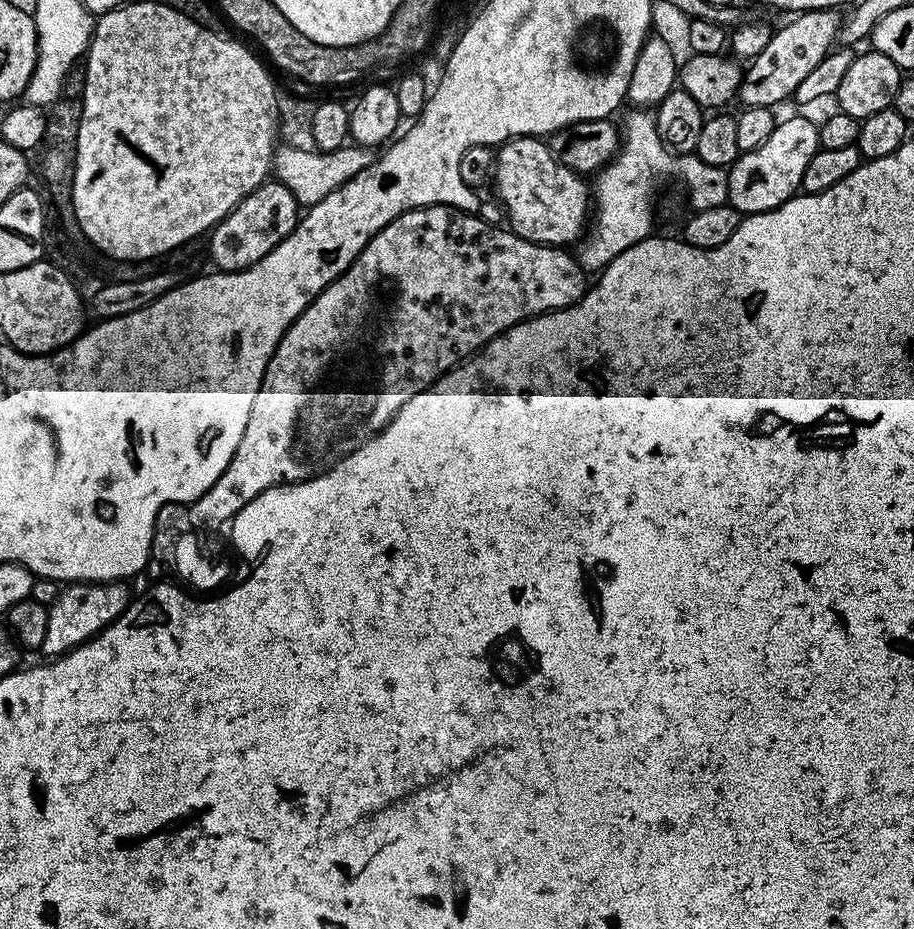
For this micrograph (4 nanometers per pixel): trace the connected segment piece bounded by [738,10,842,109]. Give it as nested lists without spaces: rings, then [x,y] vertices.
[[[804,10],[793,15],[796,17],[789,24],[777,27],[762,54],[747,65],[748,73],[745,76],[743,73],[738,84],[739,103],[745,108],[775,109],[776,104],[792,98],[814,66],[818,66],[837,43],[842,23],[838,13],[836,10]]]

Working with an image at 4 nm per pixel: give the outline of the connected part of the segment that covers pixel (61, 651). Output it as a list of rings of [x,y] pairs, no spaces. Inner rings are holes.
[[[124,582],[110,584],[69,583],[58,594],[54,603],[47,605],[46,638],[43,639],[39,651],[48,655],[45,657],[55,658],[66,655],[78,645],[85,644],[87,640],[93,640],[103,628],[113,624],[128,609],[130,603],[128,586]]]

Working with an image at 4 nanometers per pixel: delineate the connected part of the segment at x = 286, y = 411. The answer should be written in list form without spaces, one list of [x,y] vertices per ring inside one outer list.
[[[435,204],[429,208],[415,208],[413,212],[403,212],[394,222],[390,222],[364,247],[356,256],[356,261],[347,268],[333,284],[328,284],[316,297],[311,306],[305,310],[286,330],[286,334],[278,342],[270,362],[266,366],[266,374],[262,378],[262,386],[254,398],[254,406],[250,406],[250,419],[246,422],[246,430],[242,430],[242,442],[238,442],[238,450],[234,450],[234,458],[222,470],[222,474],[197,500],[192,501],[187,509],[188,516],[195,527],[200,530],[220,530],[231,522],[258,494],[275,488],[277,484],[297,484],[300,480],[308,480],[311,476],[319,476],[328,471],[332,465],[346,458],[354,450],[358,450],[370,437],[380,432],[414,398],[414,394],[431,388],[445,372],[451,372],[458,364],[476,355],[484,345],[490,343],[495,336],[501,336],[516,324],[540,316],[543,312],[556,312],[560,308],[569,308],[577,304],[586,291],[584,284],[585,269],[571,251],[560,246],[535,244],[523,240],[507,227],[499,228],[496,224],[487,224],[483,215],[463,212],[445,204]]]

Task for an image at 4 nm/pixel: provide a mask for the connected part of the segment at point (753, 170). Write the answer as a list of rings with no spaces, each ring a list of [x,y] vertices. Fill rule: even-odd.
[[[804,116],[781,119],[774,134],[770,134],[762,146],[741,152],[727,169],[728,203],[741,214],[769,212],[779,204],[785,204],[801,191],[802,174],[806,174],[806,166],[819,148],[820,133],[815,123],[812,125]]]

